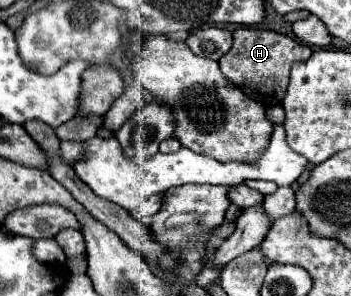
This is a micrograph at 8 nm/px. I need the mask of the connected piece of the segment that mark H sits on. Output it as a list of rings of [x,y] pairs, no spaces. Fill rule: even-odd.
[[[241,27],[233,31],[233,45],[219,59],[219,65],[223,75],[241,91],[245,91],[249,97],[261,101],[263,105],[275,105],[283,101],[283,95],[287,91],[291,63],[305,61],[309,55],[311,55],[311,47],[293,37],[265,29]]]

